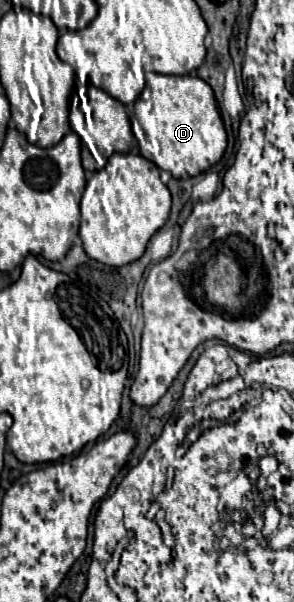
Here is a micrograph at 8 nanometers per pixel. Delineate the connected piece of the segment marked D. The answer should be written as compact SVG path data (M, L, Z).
M156 72L146 74L146 86L152 92L146 88L134 108L138 122L146 132L146 138L156 148L152 150L152 162L162 170L168 170L174 178L192 178L214 166L222 158L228 146L228 138L212 88L198 76L164 75Z

